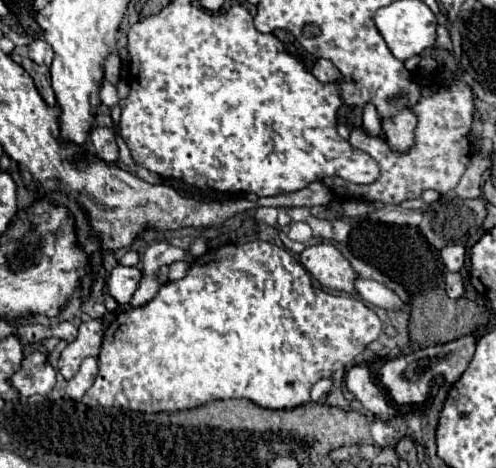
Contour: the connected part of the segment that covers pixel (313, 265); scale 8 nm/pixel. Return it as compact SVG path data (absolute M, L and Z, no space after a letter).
M315 243L301 251L299 263L327 289L353 293L353 281L359 277L349 261L331 243Z

